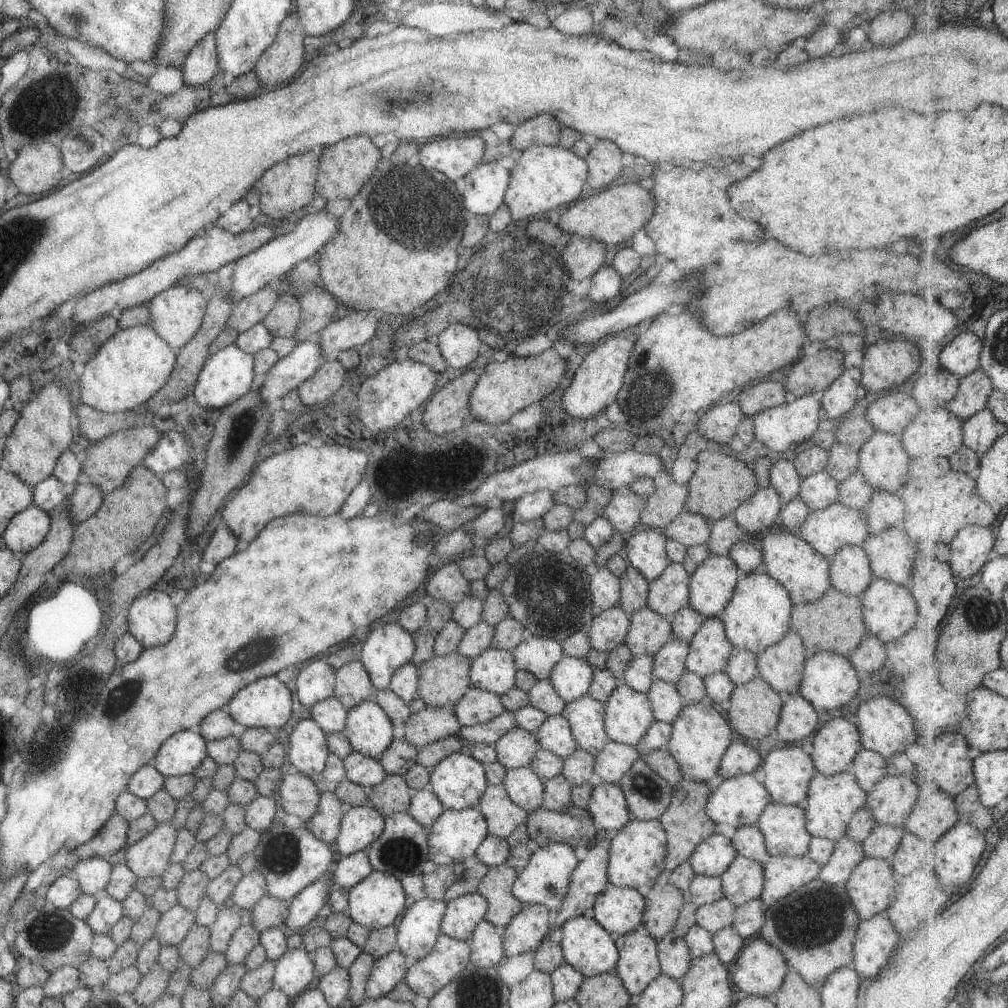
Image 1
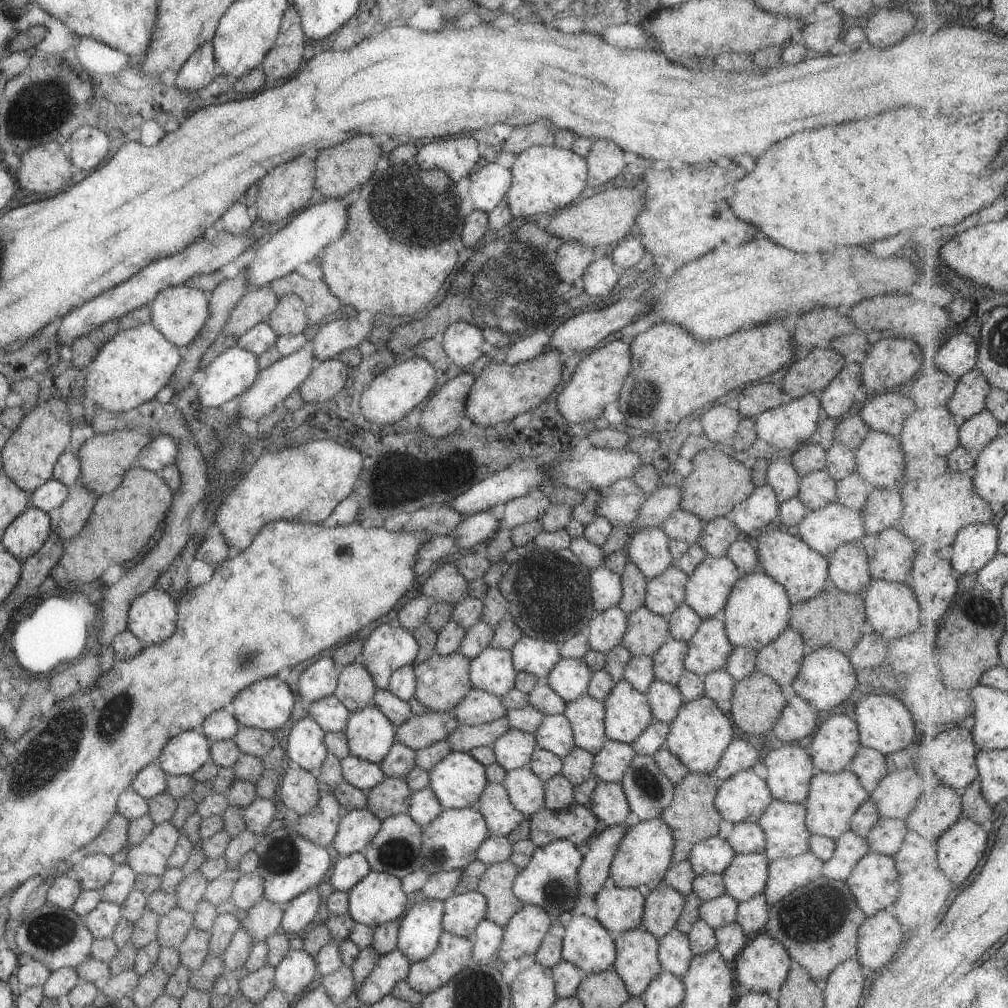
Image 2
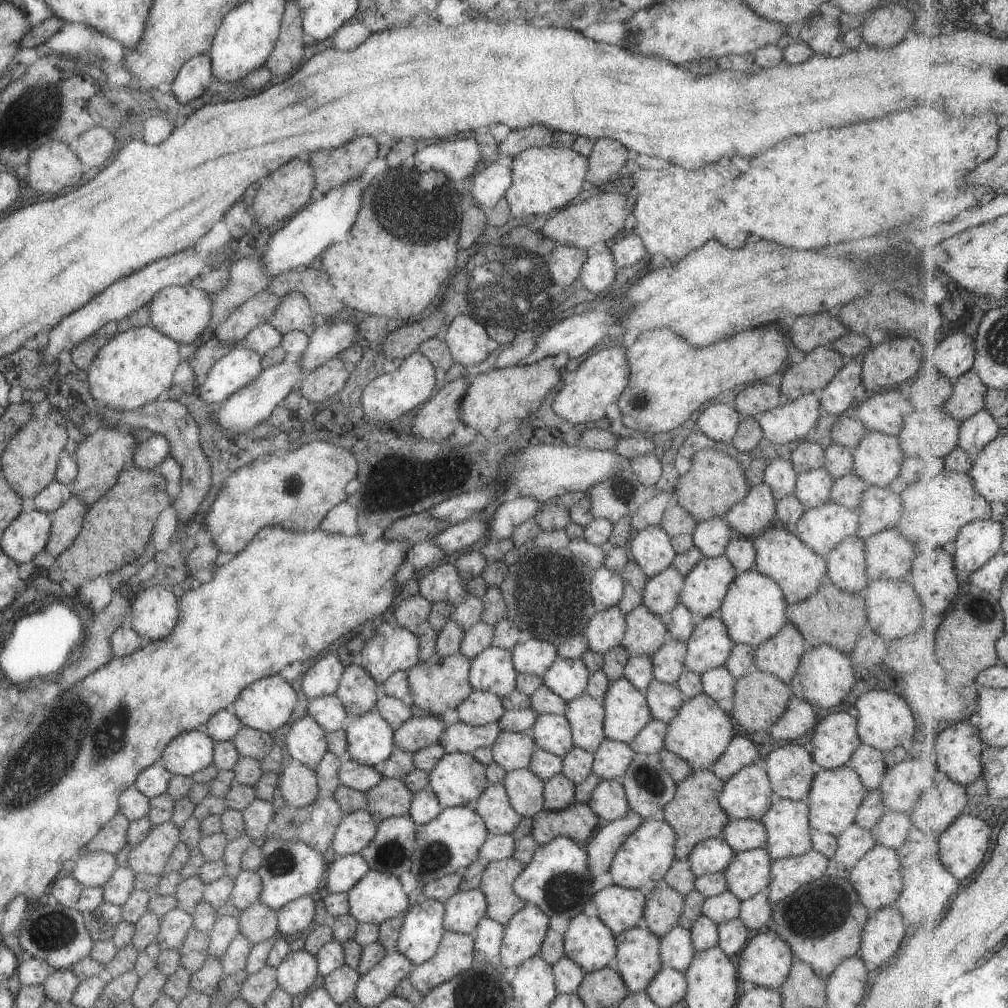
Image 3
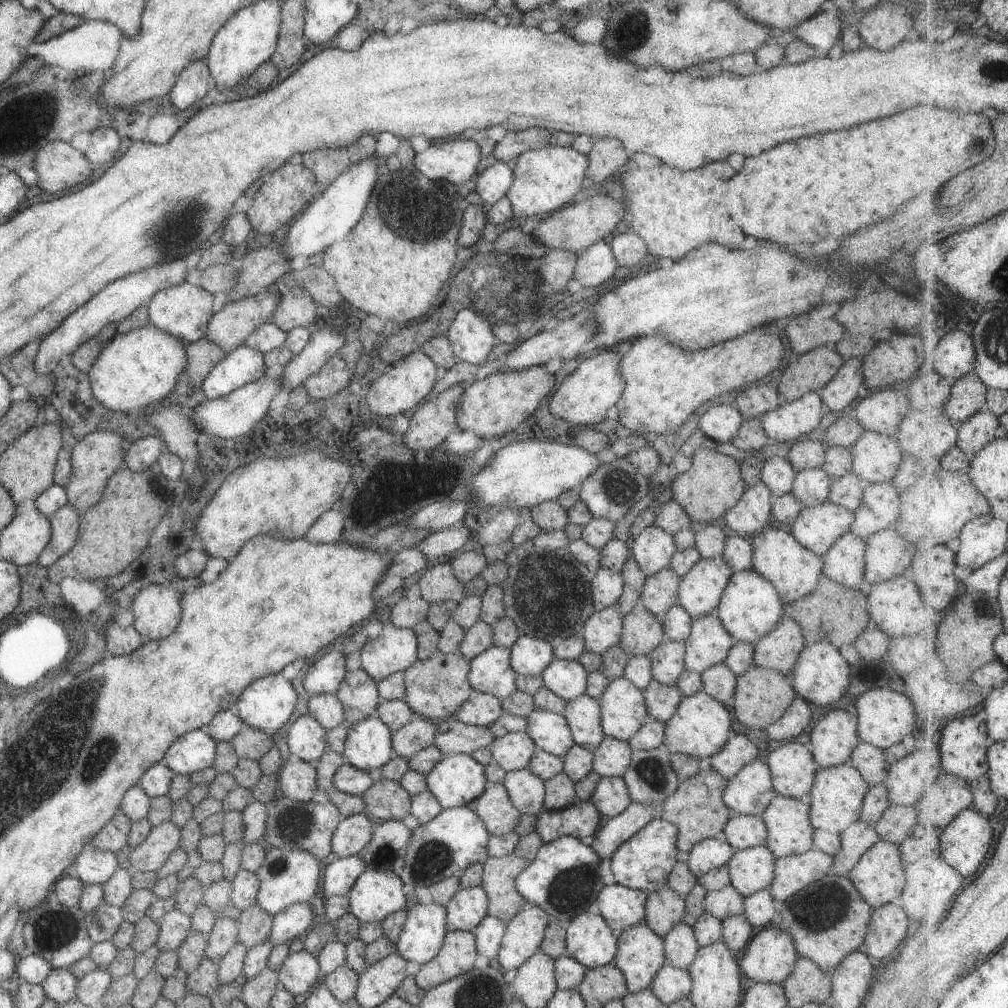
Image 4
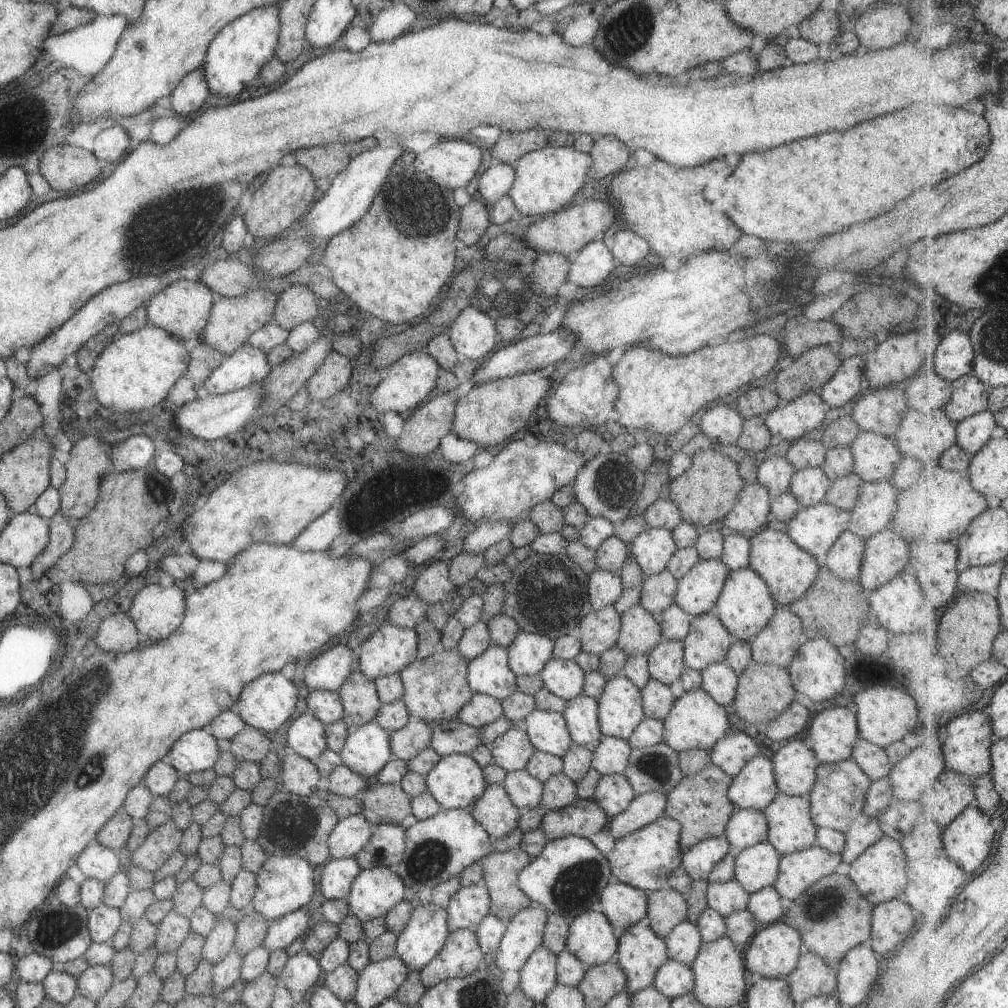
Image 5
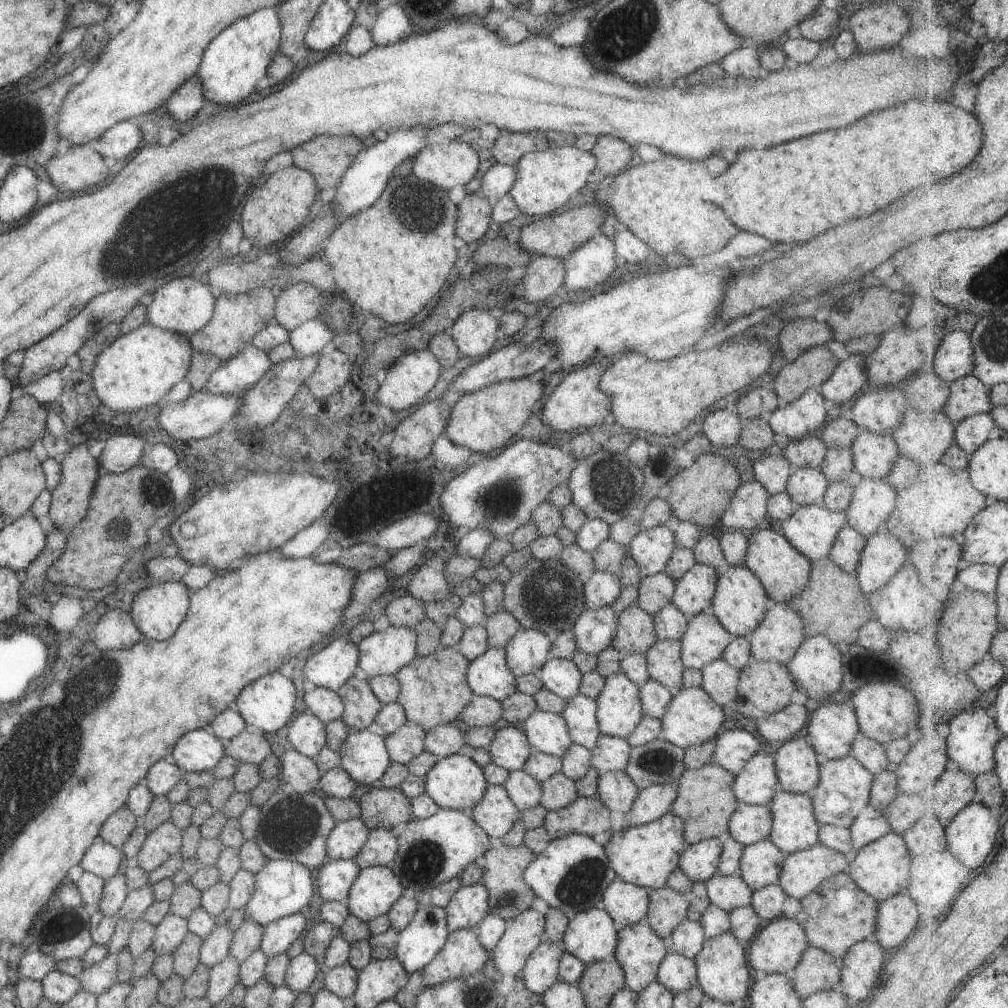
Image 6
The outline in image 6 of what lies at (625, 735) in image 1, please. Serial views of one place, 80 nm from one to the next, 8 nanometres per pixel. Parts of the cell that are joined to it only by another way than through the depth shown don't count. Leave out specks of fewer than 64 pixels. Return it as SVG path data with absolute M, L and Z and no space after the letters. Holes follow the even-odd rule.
M619 672L604 678L596 702L596 723L601 735L625 738L643 716L638 686Z

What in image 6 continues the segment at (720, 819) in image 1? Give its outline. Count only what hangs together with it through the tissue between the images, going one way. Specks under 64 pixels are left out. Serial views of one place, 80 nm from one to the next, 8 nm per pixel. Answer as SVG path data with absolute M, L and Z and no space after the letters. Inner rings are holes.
M759 750L734 775L731 790L739 803L767 805L776 786L773 757Z

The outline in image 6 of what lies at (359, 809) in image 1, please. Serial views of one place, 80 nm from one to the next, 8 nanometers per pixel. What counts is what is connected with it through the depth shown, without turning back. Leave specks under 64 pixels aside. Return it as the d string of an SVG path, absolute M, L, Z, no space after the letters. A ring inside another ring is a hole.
M359 817L336 822L325 841L327 860L351 859L367 840L367 834L369 828Z

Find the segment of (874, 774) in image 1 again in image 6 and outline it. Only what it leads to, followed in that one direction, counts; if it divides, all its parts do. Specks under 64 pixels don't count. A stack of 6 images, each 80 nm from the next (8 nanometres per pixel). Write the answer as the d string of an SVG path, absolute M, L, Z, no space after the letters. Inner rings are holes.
M859 732L852 740L848 754L857 760L873 776L879 771L891 767L886 757L885 745L865 738Z

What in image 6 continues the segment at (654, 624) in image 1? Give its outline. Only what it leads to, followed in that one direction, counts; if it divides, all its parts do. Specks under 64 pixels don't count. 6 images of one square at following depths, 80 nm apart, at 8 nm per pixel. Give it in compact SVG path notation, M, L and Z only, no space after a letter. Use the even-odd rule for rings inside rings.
M636 603L616 615L616 629L610 645L621 655L644 653L657 640L652 615L641 610Z

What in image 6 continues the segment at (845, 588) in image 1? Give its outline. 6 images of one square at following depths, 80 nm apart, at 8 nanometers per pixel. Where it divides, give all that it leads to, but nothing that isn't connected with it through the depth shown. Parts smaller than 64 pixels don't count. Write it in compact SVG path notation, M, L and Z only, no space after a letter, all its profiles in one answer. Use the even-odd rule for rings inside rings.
M843 527L835 535L827 556L837 568L853 573L863 548L863 536L851 527Z

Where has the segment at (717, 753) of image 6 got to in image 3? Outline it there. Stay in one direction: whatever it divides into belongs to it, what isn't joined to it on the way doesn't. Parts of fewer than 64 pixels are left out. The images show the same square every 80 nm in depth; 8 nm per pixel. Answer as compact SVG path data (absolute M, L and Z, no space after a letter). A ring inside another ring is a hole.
M733 736L720 758L711 764L710 772L725 783L737 773L737 770L753 763L757 757L757 748L747 738Z

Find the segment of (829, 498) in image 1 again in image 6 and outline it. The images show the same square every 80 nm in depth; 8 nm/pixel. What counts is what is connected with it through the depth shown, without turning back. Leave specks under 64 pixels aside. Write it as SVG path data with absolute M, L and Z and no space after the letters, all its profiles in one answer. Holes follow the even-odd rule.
M801 467L787 477L784 491L794 503L810 505L819 502L827 485L819 467Z

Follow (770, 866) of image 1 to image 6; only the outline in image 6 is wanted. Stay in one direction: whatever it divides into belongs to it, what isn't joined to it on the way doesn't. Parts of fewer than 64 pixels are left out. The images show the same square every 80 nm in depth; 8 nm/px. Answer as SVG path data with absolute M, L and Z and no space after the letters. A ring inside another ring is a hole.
M817 842L784 857L777 884L788 897L799 900L812 893L826 878L841 873L846 866L843 853Z

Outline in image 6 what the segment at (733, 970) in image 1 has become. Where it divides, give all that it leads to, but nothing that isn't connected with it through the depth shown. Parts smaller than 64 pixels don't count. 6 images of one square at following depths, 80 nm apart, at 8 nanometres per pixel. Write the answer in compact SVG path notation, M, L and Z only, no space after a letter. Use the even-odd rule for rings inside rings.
M781 916L763 925L746 949L746 961L754 970L786 973L797 964L808 942L804 928L793 919Z

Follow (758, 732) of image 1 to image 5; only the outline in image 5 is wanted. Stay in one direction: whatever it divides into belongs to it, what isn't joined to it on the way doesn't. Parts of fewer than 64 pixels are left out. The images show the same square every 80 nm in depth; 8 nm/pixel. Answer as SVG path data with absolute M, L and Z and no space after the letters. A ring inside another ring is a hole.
M751 661L738 675L737 689L730 706L741 720L751 724L765 724L781 714L789 703L793 702L793 696L795 696L795 690L786 669L777 665Z

